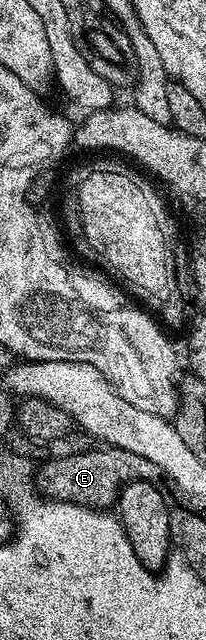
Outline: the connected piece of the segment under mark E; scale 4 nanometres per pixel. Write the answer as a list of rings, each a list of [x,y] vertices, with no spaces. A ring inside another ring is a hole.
[[[96,447],[89,453],[72,453],[69,457],[56,457],[34,473],[34,488],[41,497],[49,501],[65,501],[75,505],[87,505],[90,509],[107,510],[115,506],[116,494],[120,486],[131,481],[145,481],[151,485],[160,485],[165,480],[162,467],[134,455],[132,451],[122,451],[111,447]]]

